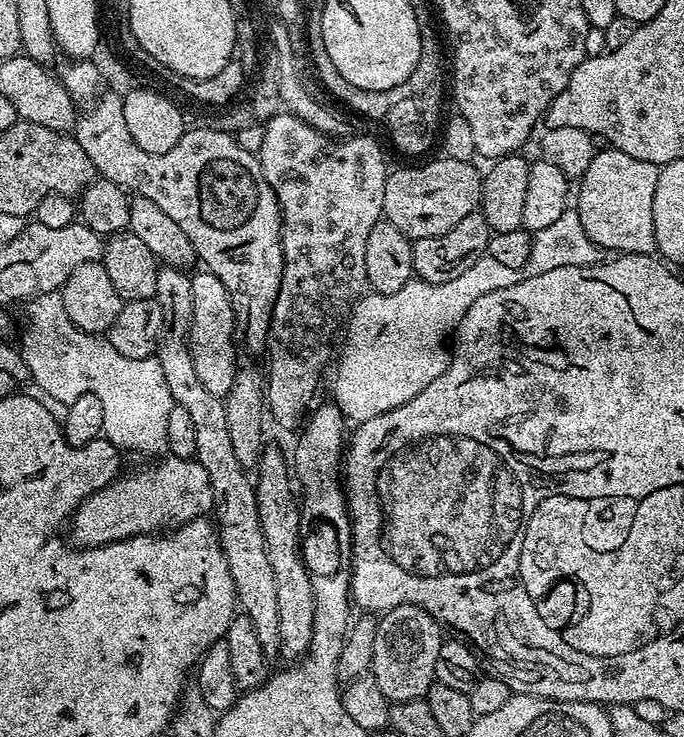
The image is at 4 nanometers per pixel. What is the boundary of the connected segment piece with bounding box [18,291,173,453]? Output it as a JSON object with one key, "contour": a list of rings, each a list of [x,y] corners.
{"contour":[[[59,291],[47,292],[27,301],[28,317],[24,320],[24,333],[18,339],[18,347],[22,358],[28,367],[31,383],[37,386],[28,388],[26,394],[42,402],[58,421],[65,418],[67,404],[74,398],[82,398],[82,394],[98,394],[102,401],[102,410],[106,413],[104,419],[104,436],[117,450],[128,452],[156,452],[166,445],[166,418],[170,418],[172,395],[166,387],[166,377],[162,374],[162,366],[155,356],[146,358],[126,358],[110,346],[107,338],[100,334],[83,332],[70,318],[66,318],[66,308],[62,306]]]}

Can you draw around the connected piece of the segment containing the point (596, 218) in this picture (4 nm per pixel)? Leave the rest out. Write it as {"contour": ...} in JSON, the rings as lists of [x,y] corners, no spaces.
{"contour":[[[611,146],[597,151],[590,170],[580,177],[580,197],[575,197],[576,213],[582,218],[586,234],[600,248],[612,254],[646,256],[656,252],[654,238],[654,186],[658,186],[660,168],[630,158]]]}

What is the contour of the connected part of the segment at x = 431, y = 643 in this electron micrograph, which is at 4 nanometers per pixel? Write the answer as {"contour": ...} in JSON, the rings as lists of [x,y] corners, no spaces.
{"contour":[[[413,604],[394,606],[377,619],[370,674],[378,682],[378,690],[382,690],[390,702],[401,704],[427,697],[428,688],[436,680],[438,650],[442,643],[440,631],[442,628],[438,621]]]}

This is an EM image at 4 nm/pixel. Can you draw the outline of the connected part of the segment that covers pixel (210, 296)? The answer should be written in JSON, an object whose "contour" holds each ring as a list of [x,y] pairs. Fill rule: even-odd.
{"contour":[[[193,271],[190,276],[194,294],[194,314],[188,341],[194,358],[194,370],[198,373],[198,379],[201,380],[202,386],[206,386],[206,390],[210,390],[210,394],[226,398],[234,386],[234,378],[238,371],[236,319],[226,286],[222,286],[222,282],[218,282],[218,278],[213,272],[199,271]]]}

